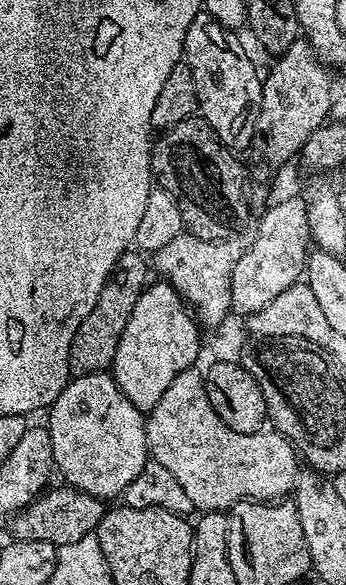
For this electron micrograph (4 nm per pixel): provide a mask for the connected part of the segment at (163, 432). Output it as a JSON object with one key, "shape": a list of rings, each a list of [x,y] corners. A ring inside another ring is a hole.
{"shape":[[[193,367],[177,374],[169,382],[169,390],[161,394],[161,402],[146,413],[150,459],[171,471],[185,494],[189,494],[189,502],[203,512],[229,510],[241,500],[275,502],[286,497],[283,495],[294,489],[301,472],[295,445],[274,430],[253,434],[229,430],[213,410],[203,385],[204,373],[199,371]]]}

